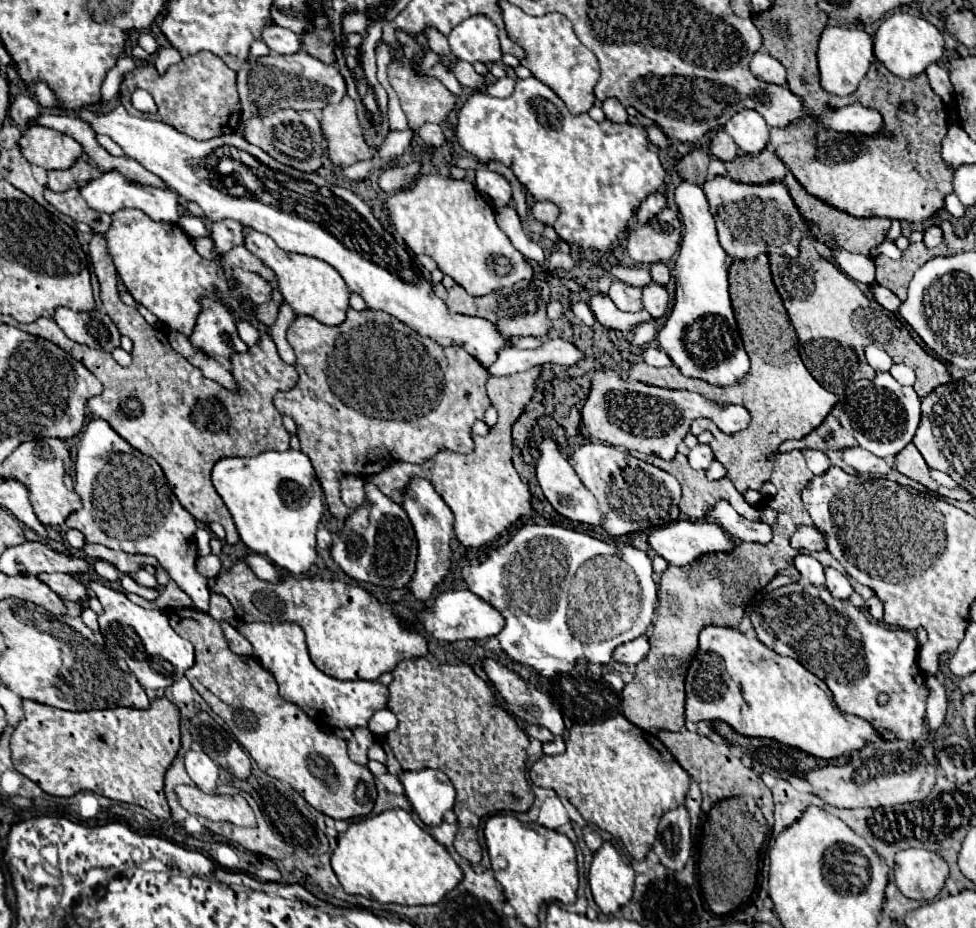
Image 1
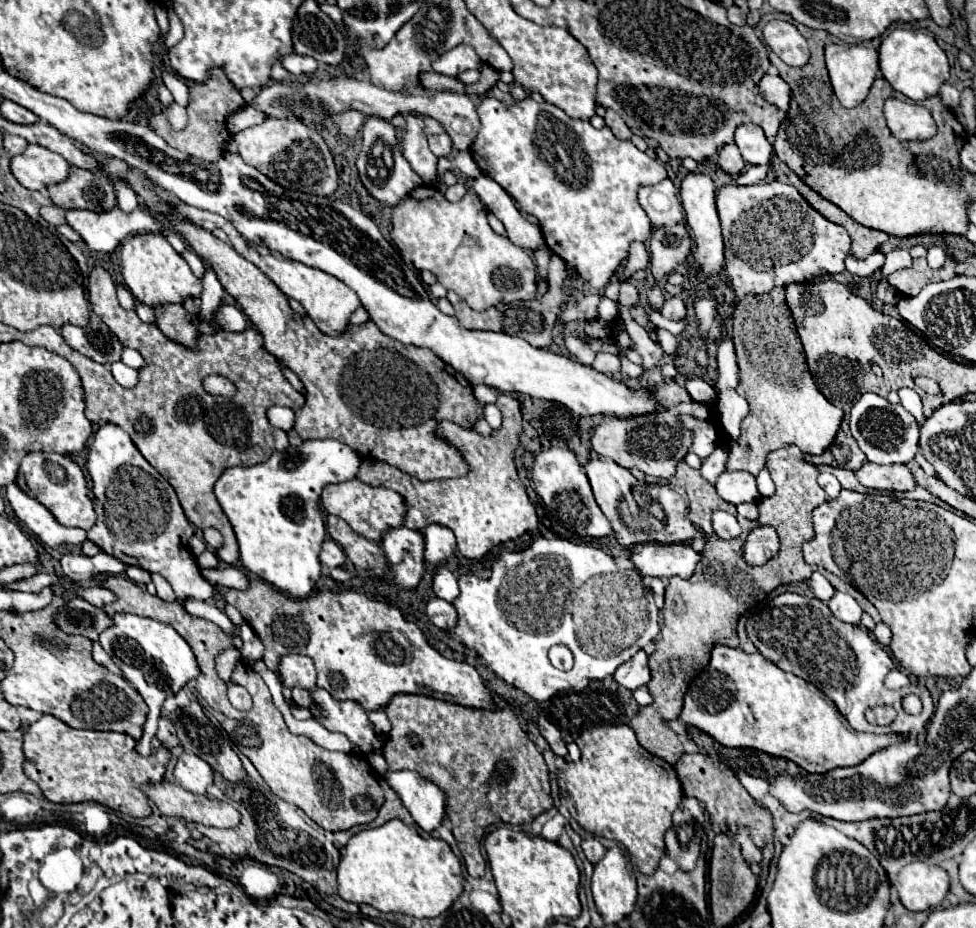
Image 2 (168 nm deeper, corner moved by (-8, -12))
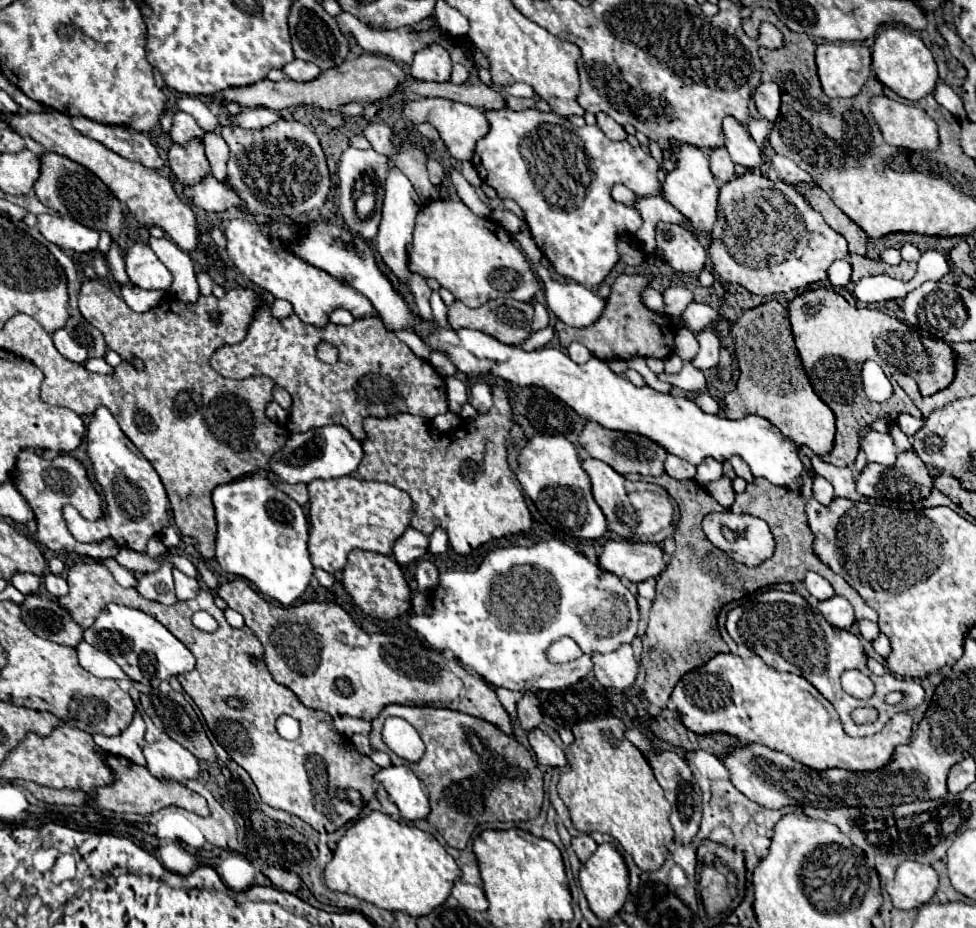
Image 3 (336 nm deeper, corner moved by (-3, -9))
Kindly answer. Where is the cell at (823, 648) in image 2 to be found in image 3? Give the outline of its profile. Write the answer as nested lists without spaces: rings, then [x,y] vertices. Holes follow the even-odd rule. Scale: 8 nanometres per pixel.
[[[770,589],[770,591],[746,595],[738,607],[728,611],[724,625],[726,625],[728,635],[736,643],[744,641],[748,645],[748,649],[754,651],[756,655],[760,655],[768,667],[772,667],[776,671],[796,673],[796,675],[808,679],[834,705],[834,709],[840,715],[842,727],[850,737],[874,735],[886,725],[886,721],[894,713],[916,709],[924,701],[924,689],[920,685],[904,683],[902,679],[894,677],[892,673],[886,673],[882,677],[870,673],[866,667],[866,653],[864,653],[860,639],[856,635],[852,635],[850,631],[828,625],[828,621],[824,621],[824,617],[820,617],[820,613],[816,613],[816,609],[798,593],[784,593],[784,591]],[[844,669],[858,669],[860,673],[870,677],[876,687],[874,695],[864,701],[846,695],[840,685],[840,675],[844,673]],[[890,691],[902,691],[904,699],[896,705],[886,705],[884,697]],[[858,707],[874,707],[878,711],[878,719],[874,723],[866,723],[866,725],[854,723],[852,711]]]

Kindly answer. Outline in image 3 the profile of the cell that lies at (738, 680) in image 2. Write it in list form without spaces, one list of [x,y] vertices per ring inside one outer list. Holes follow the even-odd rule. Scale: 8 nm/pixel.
[[[726,653],[716,655],[700,669],[688,671],[674,687],[672,701],[682,715],[682,721],[688,729],[694,733],[714,733],[722,731],[732,737],[738,737],[748,743],[760,743],[774,751],[790,755],[794,761],[824,771],[830,767],[840,767],[848,771],[878,771],[886,767],[892,761],[892,755],[898,745],[906,745],[910,741],[912,733],[912,717],[908,713],[896,713],[880,733],[872,737],[850,737],[842,729],[842,723],[838,719],[836,709],[816,691],[812,683],[808,683],[804,677],[798,677],[794,673],[780,673],[772,667],[768,667],[758,655],[750,655],[748,659],[742,659],[738,655]]]

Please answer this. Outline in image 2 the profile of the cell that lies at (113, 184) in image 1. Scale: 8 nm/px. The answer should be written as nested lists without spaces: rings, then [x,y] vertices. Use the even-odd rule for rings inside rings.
[[[119,206],[107,212],[91,212],[91,210],[69,210],[67,212],[67,224],[73,226],[81,238],[87,242],[89,250],[93,252],[113,252],[125,236],[139,234],[139,232],[159,232],[161,230],[161,218],[149,212],[145,206],[137,206],[133,212],[123,212]]]

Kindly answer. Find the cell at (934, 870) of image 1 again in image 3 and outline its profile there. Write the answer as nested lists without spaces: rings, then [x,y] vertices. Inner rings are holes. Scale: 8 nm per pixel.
[[[904,861],[896,869],[896,877],[886,883],[886,891],[896,909],[918,909],[926,905],[938,889],[938,873],[930,865]]]

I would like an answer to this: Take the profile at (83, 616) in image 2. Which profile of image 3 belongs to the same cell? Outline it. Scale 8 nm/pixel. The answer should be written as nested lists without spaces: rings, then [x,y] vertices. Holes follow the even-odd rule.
[[[48,595],[26,597],[20,605],[20,617],[42,639],[76,647],[82,641],[82,629]]]

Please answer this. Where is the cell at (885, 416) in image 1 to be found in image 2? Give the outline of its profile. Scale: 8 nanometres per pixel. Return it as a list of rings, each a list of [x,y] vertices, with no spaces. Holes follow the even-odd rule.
[[[871,392],[863,394],[853,406],[849,430],[863,454],[875,464],[909,464],[919,450],[919,424],[915,416],[909,414],[901,402],[891,404],[887,398]]]

